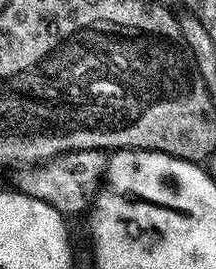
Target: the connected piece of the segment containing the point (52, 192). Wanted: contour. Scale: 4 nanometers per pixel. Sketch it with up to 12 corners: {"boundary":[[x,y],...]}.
{"boundary":[[106,150],[68,151],[24,170],[18,190],[65,217],[105,182]]}

